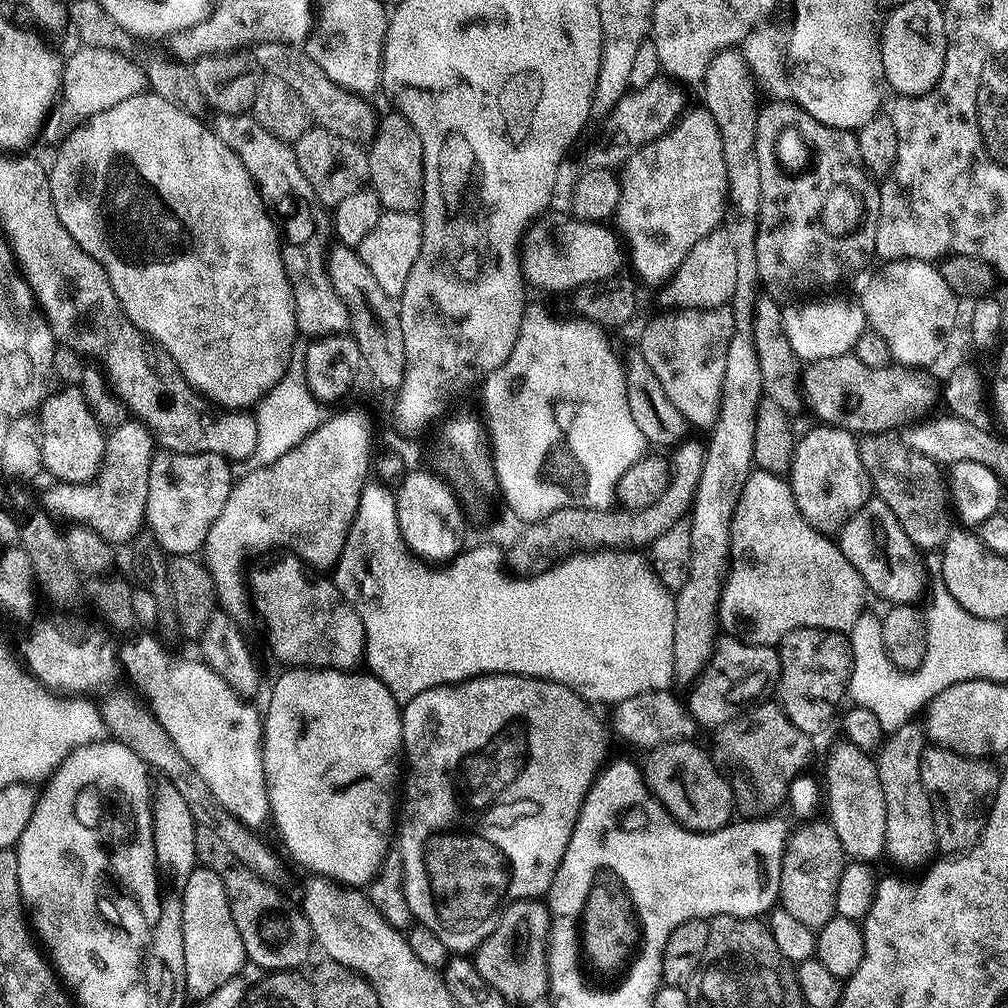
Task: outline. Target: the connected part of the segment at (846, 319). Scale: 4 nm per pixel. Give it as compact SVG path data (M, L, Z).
M855 299L816 300L813 304L796 303L800 302L789 303L789 308L783 309L782 330L786 334L786 342L790 342L790 350L794 350L797 360L801 362L849 355L860 335L866 330L864 312Z

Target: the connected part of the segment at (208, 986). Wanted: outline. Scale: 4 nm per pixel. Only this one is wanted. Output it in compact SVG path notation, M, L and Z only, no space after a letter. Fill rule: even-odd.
M197 866L186 878L182 894L182 950L184 951L184 990L193 1001L205 1000L222 982L241 975L246 957L238 926L230 914L230 902L222 878L214 870Z

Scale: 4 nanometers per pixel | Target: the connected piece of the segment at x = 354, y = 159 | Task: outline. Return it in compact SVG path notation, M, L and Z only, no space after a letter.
M313 126L294 141L294 147L298 166L302 166L302 174L306 174L312 195L325 209L336 208L338 202L368 184L368 154L357 141L338 138L338 134L330 134L330 130Z

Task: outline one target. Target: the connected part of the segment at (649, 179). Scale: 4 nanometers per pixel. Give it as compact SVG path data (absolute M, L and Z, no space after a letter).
M691 108L665 136L642 146L618 172L620 197L614 228L626 249L627 263L632 263L644 284L667 284L682 266L690 246L724 223L728 183L718 122L714 122L707 108Z

